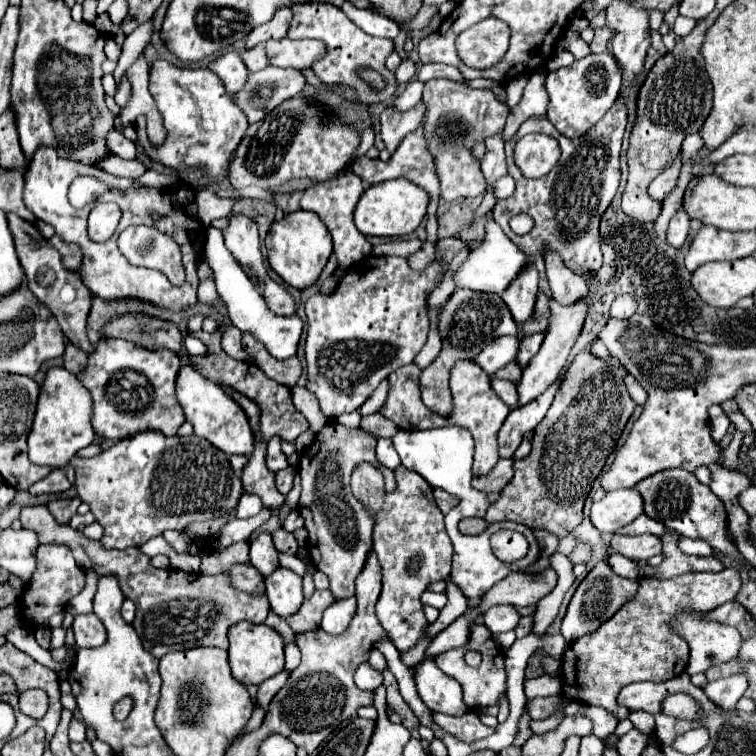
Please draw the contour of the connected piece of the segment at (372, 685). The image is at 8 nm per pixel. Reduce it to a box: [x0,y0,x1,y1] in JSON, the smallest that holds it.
[354,662,382,690]

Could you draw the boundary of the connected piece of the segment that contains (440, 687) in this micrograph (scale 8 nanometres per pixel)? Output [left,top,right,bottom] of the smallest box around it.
[414,658,468,716]

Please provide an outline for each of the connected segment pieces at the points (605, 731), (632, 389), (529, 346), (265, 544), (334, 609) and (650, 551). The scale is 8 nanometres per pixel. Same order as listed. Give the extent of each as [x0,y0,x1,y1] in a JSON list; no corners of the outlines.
[[566,702,620,738],[624,374,646,406],[518,332,544,368],[250,532,278,576],[322,598,356,634],[610,534,662,562]]

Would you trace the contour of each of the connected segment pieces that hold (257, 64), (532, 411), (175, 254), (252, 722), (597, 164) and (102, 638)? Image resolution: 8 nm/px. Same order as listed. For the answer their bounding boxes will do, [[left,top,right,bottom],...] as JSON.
[[240,44,270,72],[498,368,568,458],[118,228,185,286],[240,706,265,736],[492,92,628,274],[72,614,106,648]]

